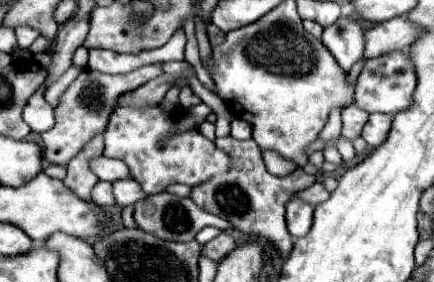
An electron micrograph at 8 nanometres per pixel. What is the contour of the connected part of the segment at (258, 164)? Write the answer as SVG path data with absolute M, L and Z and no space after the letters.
M226 136L226 138L216 138L216 146L230 154L236 168L232 168L230 172L226 172L222 176L214 176L214 180L208 180L206 184L200 184L198 188L192 188L190 198L200 208L206 208L208 212L228 220L236 230L240 230L248 236L252 236L252 234L264 236L278 250L278 254L286 260L288 254L292 252L292 236L286 228L284 208L290 202L290 198L294 198L298 192L306 190L308 186L312 186L316 182L316 178L304 174L302 168L298 174L290 174L284 178L272 176L266 170L260 148L254 140L236 140L232 136Z

